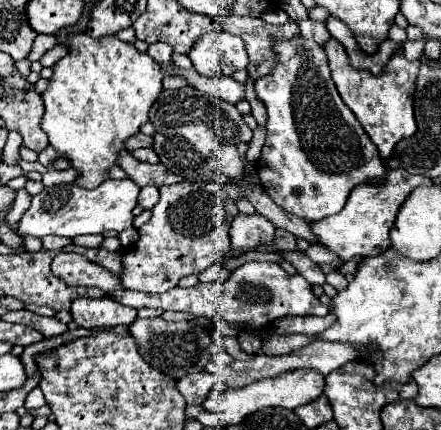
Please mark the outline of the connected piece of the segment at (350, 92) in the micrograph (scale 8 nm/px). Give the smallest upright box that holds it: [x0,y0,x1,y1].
[323,38,421,160]

